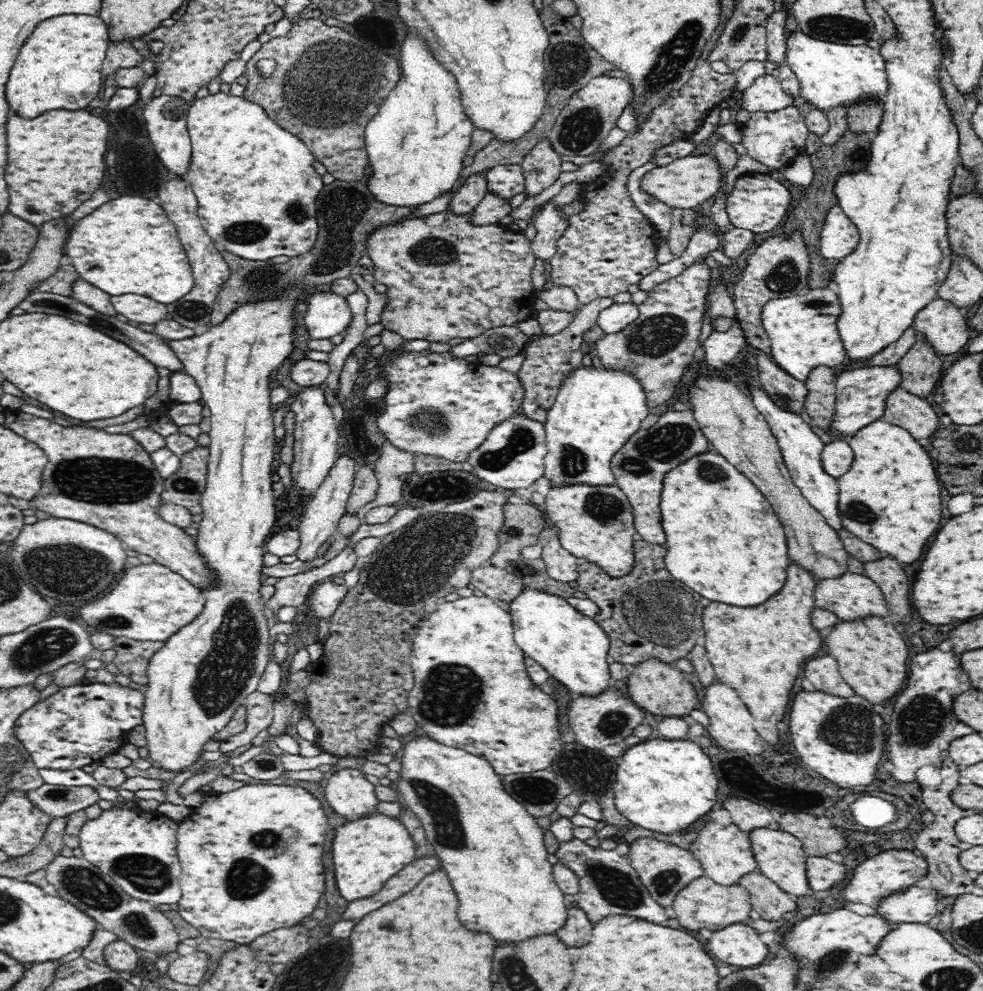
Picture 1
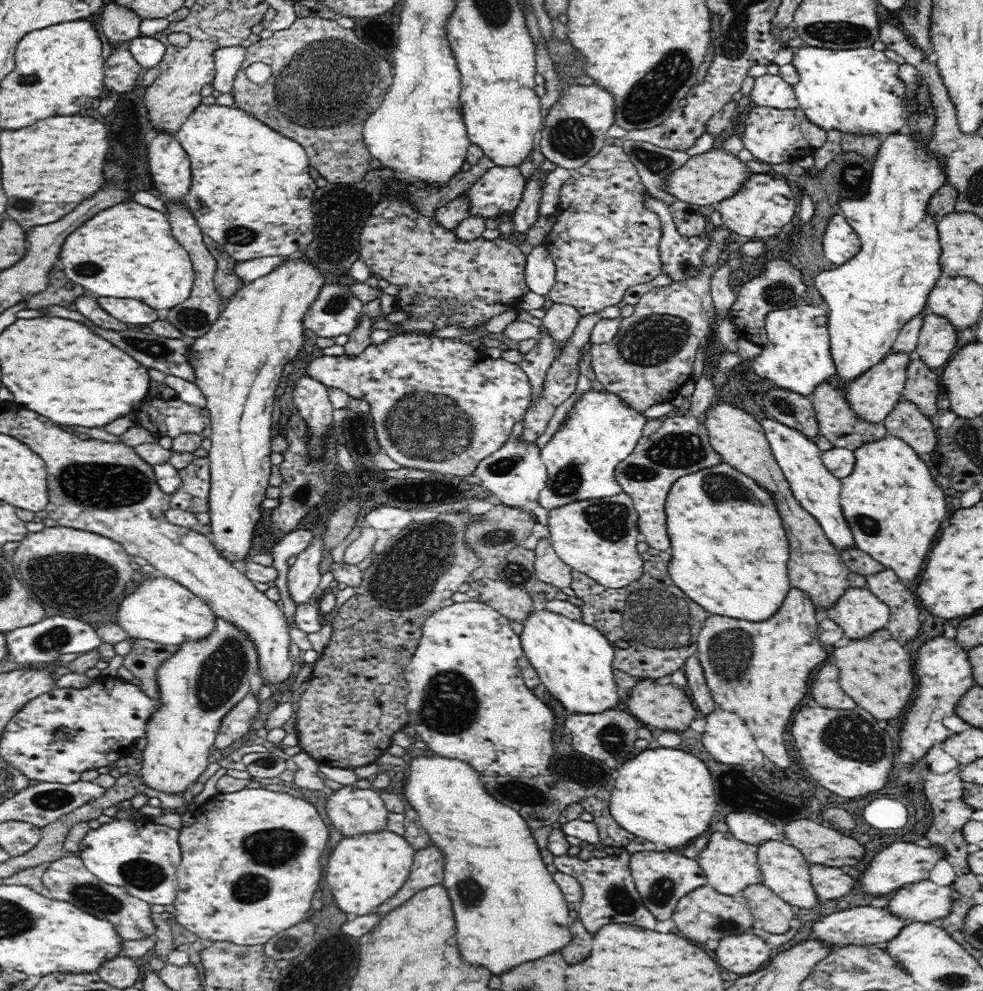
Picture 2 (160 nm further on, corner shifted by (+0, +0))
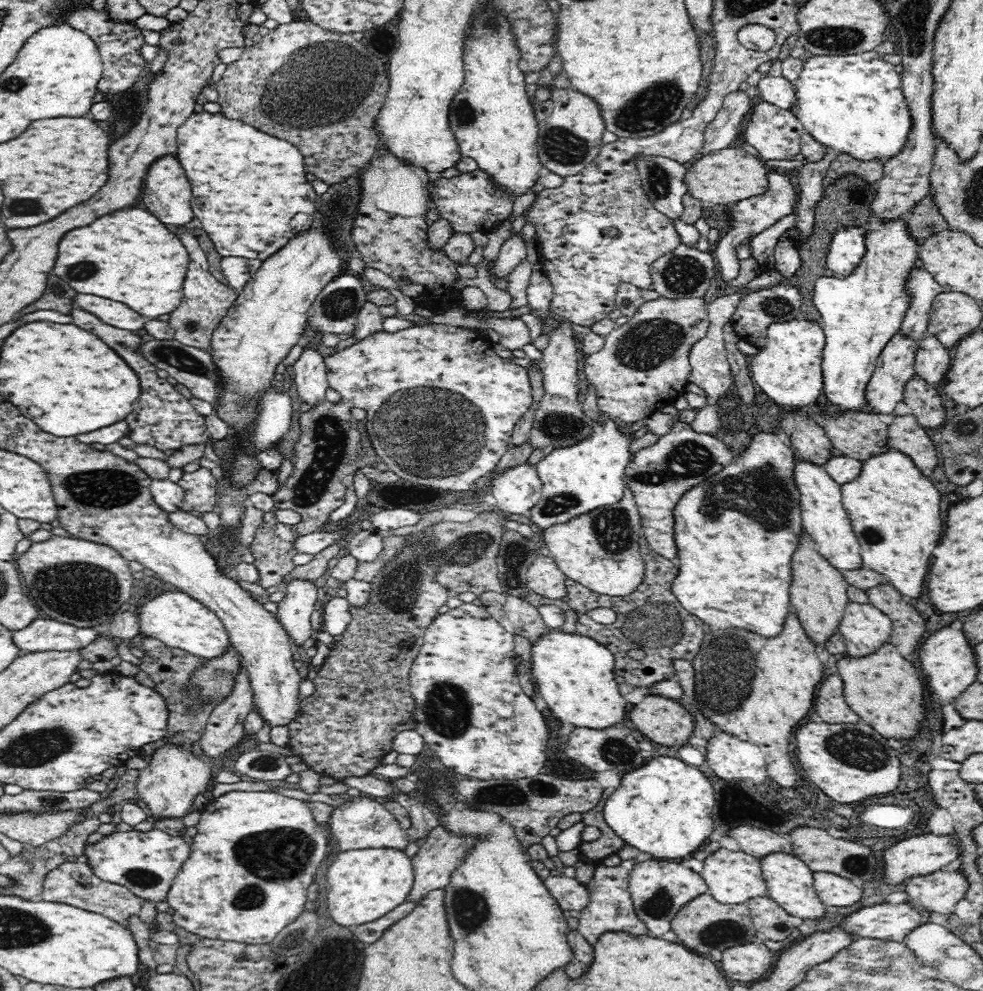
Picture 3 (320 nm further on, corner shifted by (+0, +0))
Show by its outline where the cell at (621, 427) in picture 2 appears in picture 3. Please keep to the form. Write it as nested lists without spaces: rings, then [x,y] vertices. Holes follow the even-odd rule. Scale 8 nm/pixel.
[[[603,414],[601,417],[606,417],[606,420],[603,423],[594,421],[594,432],[590,438],[576,442],[574,446],[568,446],[568,448],[556,448],[536,464],[538,476],[542,481],[541,498],[540,502],[531,508],[528,515],[531,523],[536,524],[540,530],[546,530],[554,524],[564,524],[564,522],[568,522],[576,516],[582,516],[594,508],[616,504],[622,500],[624,489],[627,488],[624,472],[631,455],[630,445],[634,440],[630,436],[633,436],[634,433],[625,433],[626,425],[610,416]]]

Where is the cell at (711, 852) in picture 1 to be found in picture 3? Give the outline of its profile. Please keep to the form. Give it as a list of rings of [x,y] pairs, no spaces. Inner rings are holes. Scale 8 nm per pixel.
[[[723,847],[714,850],[704,860],[700,876],[705,880],[709,893],[720,904],[742,904],[756,896],[769,896],[766,881],[763,877],[760,859],[745,852],[730,851]]]

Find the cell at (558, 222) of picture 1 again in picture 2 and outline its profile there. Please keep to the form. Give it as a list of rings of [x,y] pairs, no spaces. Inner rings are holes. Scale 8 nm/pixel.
[[[546,241],[532,248],[527,256],[525,281],[530,291],[546,296],[555,283],[556,268],[546,248]]]

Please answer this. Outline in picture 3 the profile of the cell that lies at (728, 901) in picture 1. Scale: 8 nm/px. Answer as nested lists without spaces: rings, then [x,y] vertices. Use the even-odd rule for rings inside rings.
[[[710,893],[696,896],[680,908],[672,919],[671,930],[683,941],[686,948],[694,950],[696,954],[710,954],[712,950],[723,952],[726,948],[757,942],[760,939],[745,903],[720,904]]]

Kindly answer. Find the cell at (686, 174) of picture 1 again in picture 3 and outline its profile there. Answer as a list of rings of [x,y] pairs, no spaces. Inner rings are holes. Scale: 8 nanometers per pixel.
[[[733,145],[733,148],[730,146],[720,151],[713,151],[707,156],[695,158],[684,176],[684,183],[688,188],[688,194],[698,201],[711,203],[712,206],[728,206],[730,203],[764,195],[769,188],[767,174],[765,164],[756,156],[748,154],[742,147],[734,148]]]

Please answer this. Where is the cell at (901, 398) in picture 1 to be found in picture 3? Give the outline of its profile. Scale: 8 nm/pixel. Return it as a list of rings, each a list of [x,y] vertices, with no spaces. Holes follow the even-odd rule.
[[[914,415],[896,416],[888,426],[891,449],[903,452],[920,470],[936,470],[938,452]]]

